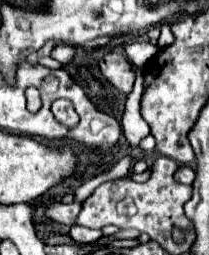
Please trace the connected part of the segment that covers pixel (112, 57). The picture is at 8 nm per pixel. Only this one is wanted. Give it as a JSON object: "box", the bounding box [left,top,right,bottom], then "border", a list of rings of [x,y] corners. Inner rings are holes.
{"box":[99,52,135,94],"border":[[[109,52],[101,58],[99,62],[101,74],[121,92],[129,94],[133,90],[133,82],[135,82],[135,74],[131,70],[131,62],[127,60],[127,56],[119,54],[119,52]]]}

